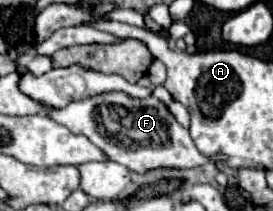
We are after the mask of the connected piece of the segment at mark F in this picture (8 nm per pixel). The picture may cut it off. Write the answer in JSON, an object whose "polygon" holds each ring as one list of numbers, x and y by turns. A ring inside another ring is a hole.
{"polygon":[[102,93,86,101,74,101,62,111,50,109,48,115,54,121,66,125,72,133,82,133,84,137,88,137,94,145,98,145,98,149,102,149,102,153,106,153,110,161,126,165,130,171,136,173,144,173,156,167,188,169,206,165,208,161,222,161,222,153,218,153,218,157,202,157,188,129,184,129,154,97,132,101,124,93],[96,117,114,117,114,121,122,123,122,131,104,131,100,123,96,123]]}

